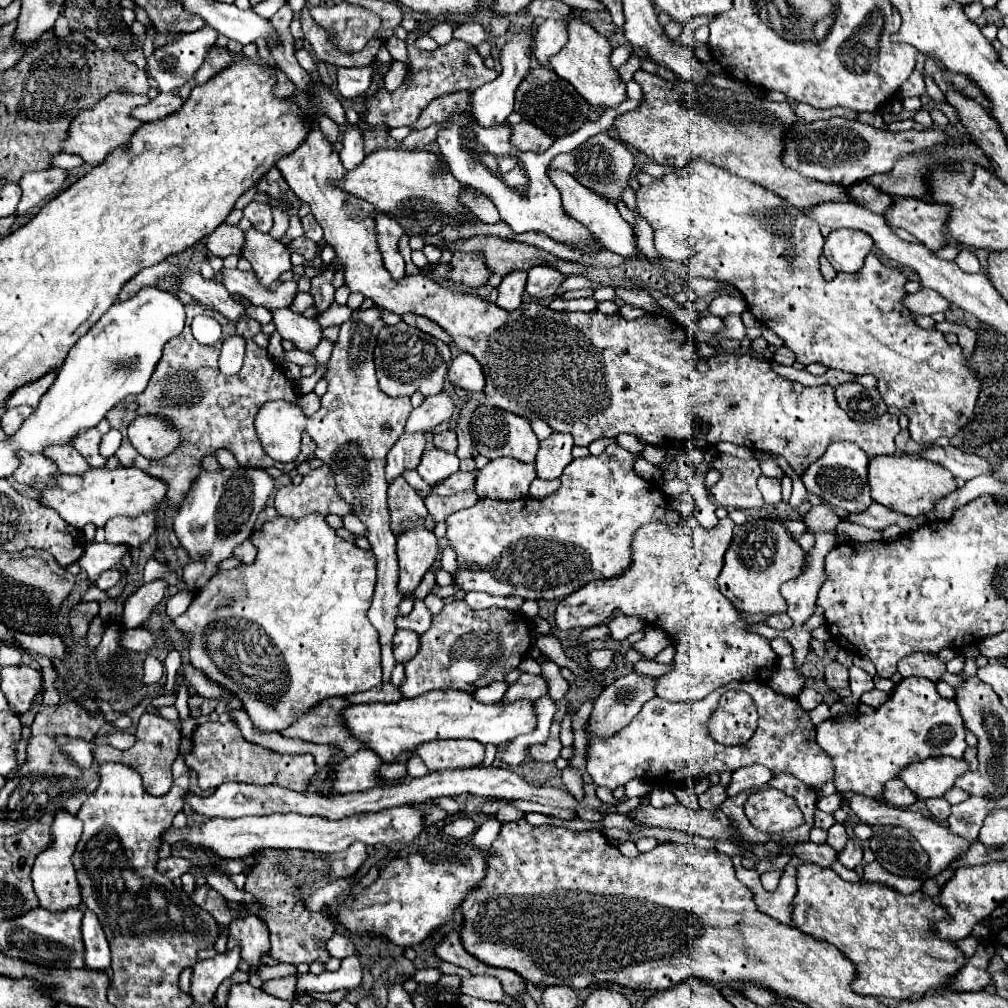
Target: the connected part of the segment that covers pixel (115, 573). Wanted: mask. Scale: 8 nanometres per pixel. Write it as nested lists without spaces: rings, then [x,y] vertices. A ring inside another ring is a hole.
[[[107,570],[107,572],[103,572],[101,574],[101,578],[97,580],[97,588],[101,588],[101,590],[109,590],[117,580],[119,580],[119,570]]]

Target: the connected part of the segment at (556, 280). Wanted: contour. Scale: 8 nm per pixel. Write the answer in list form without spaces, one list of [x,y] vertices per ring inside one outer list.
[[[531,268],[529,270],[529,278],[527,278],[527,288],[525,292],[533,298],[545,300],[545,298],[553,298],[557,288],[563,284],[565,276],[561,272],[555,272],[553,268]]]

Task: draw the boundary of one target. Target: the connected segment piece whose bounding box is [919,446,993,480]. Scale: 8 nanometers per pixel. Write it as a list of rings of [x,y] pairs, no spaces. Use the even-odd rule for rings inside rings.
[[[929,446],[919,456],[951,470],[951,474],[959,480],[971,480],[979,474],[989,474],[993,470],[993,464],[989,460],[973,456],[973,454],[965,454],[965,452],[955,452],[953,446],[945,446],[945,448]]]

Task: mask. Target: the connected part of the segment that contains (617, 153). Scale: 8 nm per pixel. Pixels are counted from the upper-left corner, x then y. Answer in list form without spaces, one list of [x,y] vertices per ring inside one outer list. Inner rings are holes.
[[[595,134],[591,138],[587,138],[579,148],[575,148],[573,152],[567,154],[559,154],[551,160],[551,166],[557,170],[563,170],[571,176],[575,176],[583,186],[591,188],[593,192],[617,202],[621,198],[621,192],[625,190],[627,182],[629,182],[629,174],[635,166],[635,158],[633,154],[625,148],[625,144],[621,144],[617,138],[609,136],[609,134]]]

